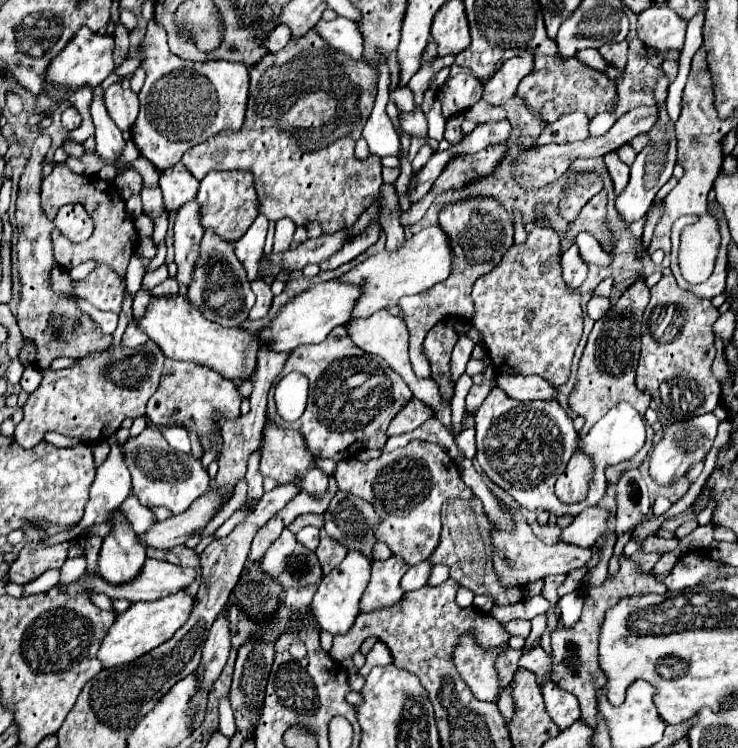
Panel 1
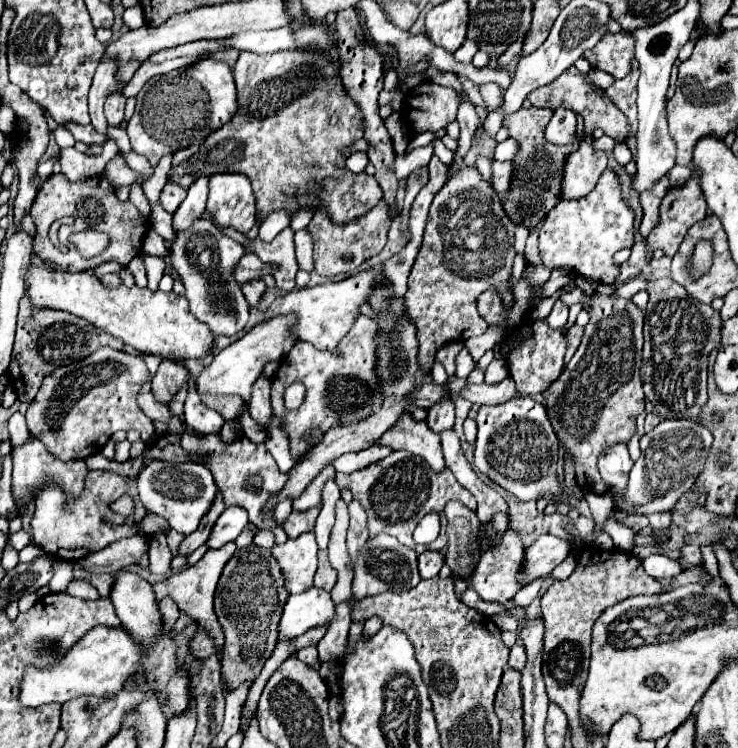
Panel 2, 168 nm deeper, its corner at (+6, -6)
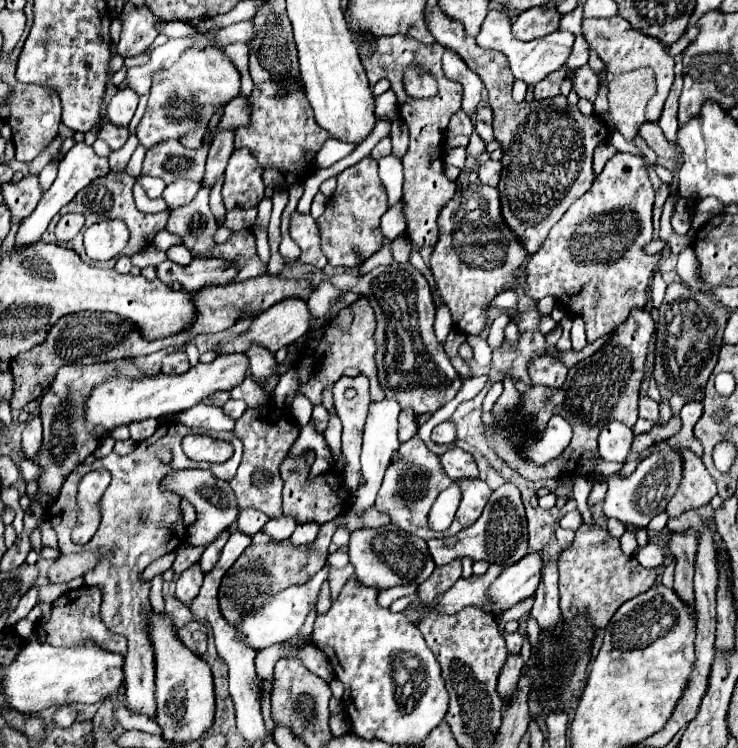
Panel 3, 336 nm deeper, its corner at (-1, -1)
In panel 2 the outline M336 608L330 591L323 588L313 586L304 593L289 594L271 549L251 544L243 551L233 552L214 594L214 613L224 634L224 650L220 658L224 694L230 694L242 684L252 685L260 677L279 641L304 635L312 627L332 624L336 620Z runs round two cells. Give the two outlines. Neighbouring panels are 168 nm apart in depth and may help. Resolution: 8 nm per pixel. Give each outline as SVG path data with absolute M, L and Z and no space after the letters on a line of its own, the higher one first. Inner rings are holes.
M251 544L243 551L233 552L214 594L214 613L224 634L220 658L224 694L230 694L242 684L252 685L260 677L265 662L278 645L279 625L288 598L280 565L271 549Z
M313 586L304 593L289 594L287 603L283 608L283 615L279 625L278 640L289 640L304 635L312 627L329 626L336 620L337 604L333 602L330 591Z

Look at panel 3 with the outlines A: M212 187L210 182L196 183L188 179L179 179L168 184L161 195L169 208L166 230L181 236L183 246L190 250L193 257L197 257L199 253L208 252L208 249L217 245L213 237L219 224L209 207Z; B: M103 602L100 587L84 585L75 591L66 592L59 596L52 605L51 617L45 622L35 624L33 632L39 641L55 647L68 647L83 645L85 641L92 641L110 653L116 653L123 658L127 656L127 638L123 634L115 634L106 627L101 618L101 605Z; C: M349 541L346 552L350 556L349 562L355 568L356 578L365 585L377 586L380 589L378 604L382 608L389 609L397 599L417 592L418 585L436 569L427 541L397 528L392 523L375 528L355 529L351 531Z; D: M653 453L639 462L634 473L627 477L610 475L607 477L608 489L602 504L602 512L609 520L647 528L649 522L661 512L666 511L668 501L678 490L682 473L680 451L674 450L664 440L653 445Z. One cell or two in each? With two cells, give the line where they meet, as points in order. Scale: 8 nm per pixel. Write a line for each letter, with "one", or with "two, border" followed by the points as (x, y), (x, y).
A: two, border (201, 183), (195, 196), (190, 201), (169, 210)
B: one
C: two, border (417, 585), (415, 583), (404, 583), (402, 585), (400, 583), (380, 589)
D: one

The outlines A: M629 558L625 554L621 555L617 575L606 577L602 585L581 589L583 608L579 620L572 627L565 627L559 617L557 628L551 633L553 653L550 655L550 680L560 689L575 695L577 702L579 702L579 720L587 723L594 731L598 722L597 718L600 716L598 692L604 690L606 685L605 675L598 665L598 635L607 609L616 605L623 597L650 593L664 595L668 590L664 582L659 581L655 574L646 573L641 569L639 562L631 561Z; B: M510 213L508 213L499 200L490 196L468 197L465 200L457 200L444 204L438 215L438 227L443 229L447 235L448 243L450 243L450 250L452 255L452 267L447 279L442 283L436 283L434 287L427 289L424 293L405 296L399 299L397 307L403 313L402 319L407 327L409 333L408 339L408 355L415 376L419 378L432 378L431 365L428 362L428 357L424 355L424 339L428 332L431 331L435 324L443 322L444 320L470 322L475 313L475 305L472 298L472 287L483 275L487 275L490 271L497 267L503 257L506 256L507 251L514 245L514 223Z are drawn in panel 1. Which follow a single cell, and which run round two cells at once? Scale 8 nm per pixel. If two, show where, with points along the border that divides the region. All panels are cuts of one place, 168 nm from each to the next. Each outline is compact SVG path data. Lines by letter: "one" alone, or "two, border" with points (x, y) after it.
A: one
B: one

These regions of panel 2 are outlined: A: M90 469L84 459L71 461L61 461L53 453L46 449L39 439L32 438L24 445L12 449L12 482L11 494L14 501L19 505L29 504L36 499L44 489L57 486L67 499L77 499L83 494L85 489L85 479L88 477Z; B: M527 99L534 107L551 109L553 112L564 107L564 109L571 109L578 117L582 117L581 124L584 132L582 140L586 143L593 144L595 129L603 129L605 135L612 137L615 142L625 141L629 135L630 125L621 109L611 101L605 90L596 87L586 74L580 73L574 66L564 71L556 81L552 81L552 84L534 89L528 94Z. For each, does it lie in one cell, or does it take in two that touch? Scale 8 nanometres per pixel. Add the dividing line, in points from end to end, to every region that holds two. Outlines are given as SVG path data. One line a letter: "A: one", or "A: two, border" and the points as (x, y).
A: one
B: one

